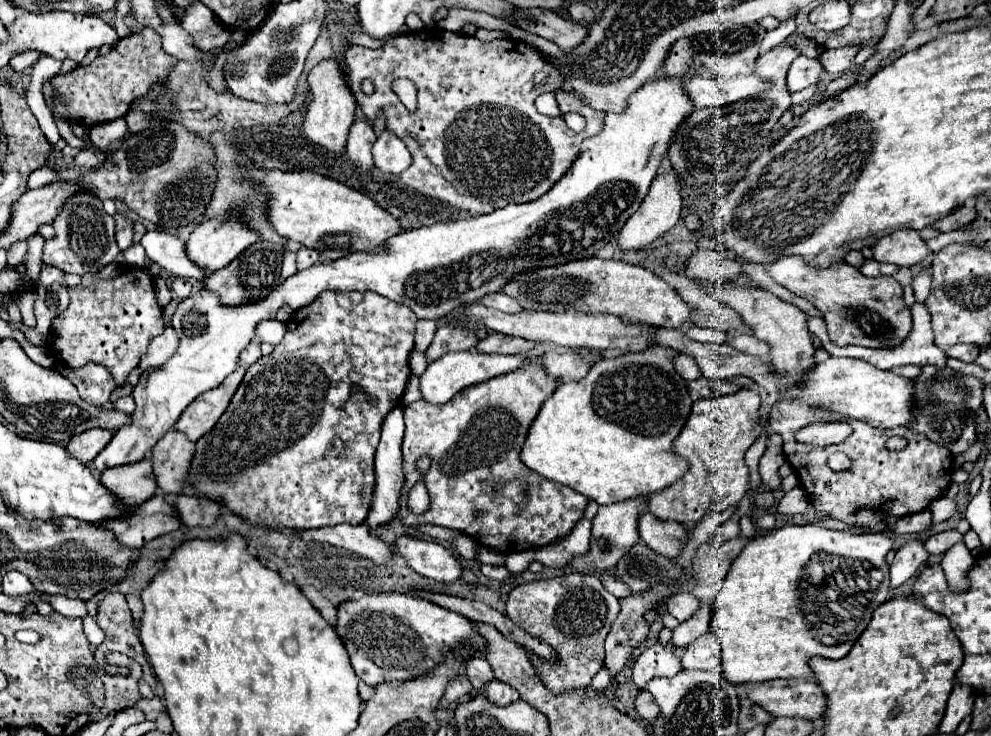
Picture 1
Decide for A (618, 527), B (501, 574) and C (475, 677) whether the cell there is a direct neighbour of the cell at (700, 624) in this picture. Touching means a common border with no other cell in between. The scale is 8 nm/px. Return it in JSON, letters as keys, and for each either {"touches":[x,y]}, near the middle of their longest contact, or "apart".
{"A":"apart","B":"apart","C":"apart"}

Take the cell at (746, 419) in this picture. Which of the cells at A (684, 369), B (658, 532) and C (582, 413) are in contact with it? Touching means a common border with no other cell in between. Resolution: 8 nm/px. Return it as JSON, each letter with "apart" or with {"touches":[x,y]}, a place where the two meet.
{"A":"apart","B":{"touches":[662,519]},"C":{"touches":[677,455]}}

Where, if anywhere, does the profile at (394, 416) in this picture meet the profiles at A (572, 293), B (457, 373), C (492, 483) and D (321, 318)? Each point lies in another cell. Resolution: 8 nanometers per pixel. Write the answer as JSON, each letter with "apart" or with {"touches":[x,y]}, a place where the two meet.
{"A":"apart","B":"apart","C":{"touches":[401,463]},"D":{"touches":[373,462]}}

